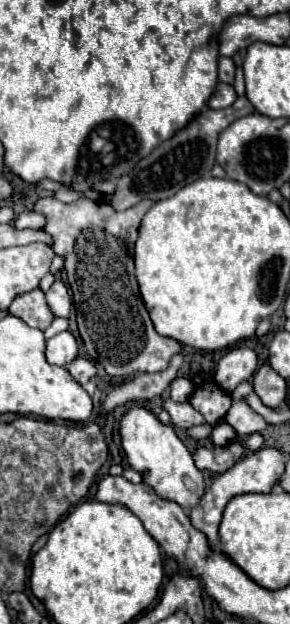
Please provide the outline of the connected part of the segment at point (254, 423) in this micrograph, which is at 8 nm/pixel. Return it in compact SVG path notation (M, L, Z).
M244 382L242 386L237 386L231 395L232 406L230 406L228 414L226 414L226 422L238 432L240 438L244 438L248 434L254 434L254 432L262 432L268 426L264 416L254 412L246 402L246 396L252 392L251 382Z

